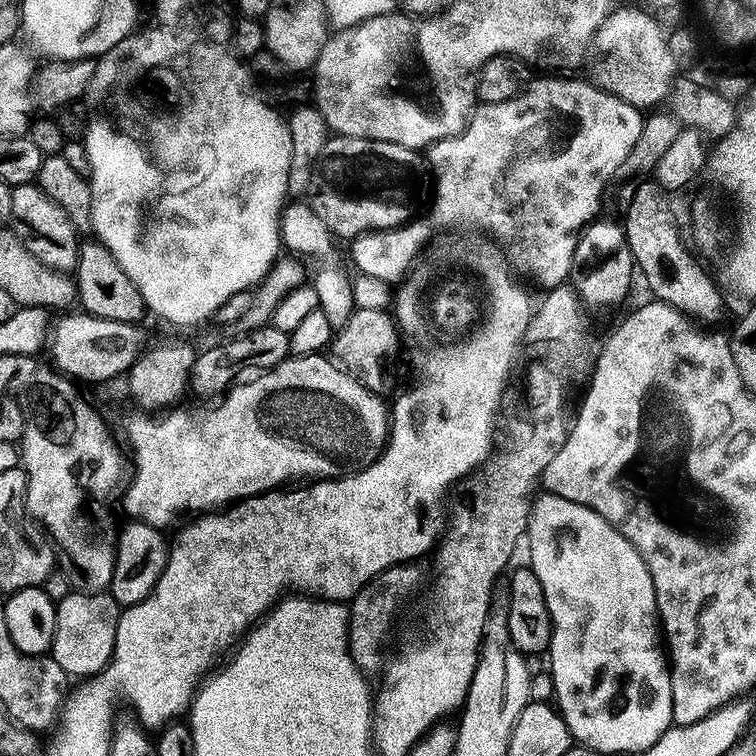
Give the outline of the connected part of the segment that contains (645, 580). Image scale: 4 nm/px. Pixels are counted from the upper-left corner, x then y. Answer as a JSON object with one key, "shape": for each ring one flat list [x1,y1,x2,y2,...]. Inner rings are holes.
{"shape":[[559,494,544,495,537,495,536,502,532,505,532,513,528,519,526,545,528,544,529,561,527,560,527,563,530,565,532,573,538,578,548,617,552,620,552,636,548,639,546,649,546,657,548,656,546,668,552,677,552,695,555,707,566,722,576,744,584,744,587,748,593,748,598,754,604,754,604,752,643,754,647,748,654,746,654,742,658,742,658,738,662,738,662,734,667,728,671,728,673,725,672,691,670,690,672,674,665,649,662,647,662,632,658,627,656,595,654,594,654,582,650,578,650,570,638,554,638,550,634,550,634,546,618,529,610,526,610,522,606,522,606,518,602,518,602,514,598,514,590,506,584,506]]}

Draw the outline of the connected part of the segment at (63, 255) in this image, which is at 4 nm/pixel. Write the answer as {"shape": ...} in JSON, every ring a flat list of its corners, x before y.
{"shape":[[35,183,13,188,12,197,14,198,12,224,16,235,26,246,26,250,30,250,30,254,34,254,38,262,46,262,46,266,59,272,71,273,76,266,81,241,66,210,55,204,41,188,36,187]]}

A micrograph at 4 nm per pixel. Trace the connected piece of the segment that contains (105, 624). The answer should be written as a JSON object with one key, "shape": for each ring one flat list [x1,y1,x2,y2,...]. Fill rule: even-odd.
{"shape":[[71,591,56,604,50,660,61,673,87,678,102,672,114,650,118,605,104,592],[64,671,64,672,63,672]]}

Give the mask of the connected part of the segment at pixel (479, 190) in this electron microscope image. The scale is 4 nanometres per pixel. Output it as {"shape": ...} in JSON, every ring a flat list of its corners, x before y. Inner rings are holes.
{"shape":[[540,80,536,85,533,83,531,86,525,87,524,91,520,93,519,96,513,96,510,100,503,100,497,104,485,104,481,103,479,107,473,111,472,116,468,120,468,125,464,127,463,132,459,136,451,136,450,138,442,138,438,142,428,145,426,149,426,159,431,172,434,177,434,196,436,192,436,202,432,206,432,213,429,214,428,220,420,220,421,218,413,219,411,222,406,223,401,226,401,228,392,228,389,232,365,232,364,235,355,237,351,241,352,244,352,264,357,268,357,273,360,276,369,276,370,278,378,278,379,280,385,282,399,282,408,275,414,261,421,255,422,249,433,239,434,231,432,228,436,228,439,224,461,224,464,228,477,228,480,233,485,237,491,238,497,248,500,249,505,261,510,265,511,271,513,273,519,274,521,272,524,276,529,276,536,284,541,284,541,289,551,290,553,288,561,287,569,279,572,270,572,252,576,249,576,241,578,239,578,234,583,232,593,220,597,219,598,213,596,212,600,208,600,199,604,196,604,187,612,180,612,175,619,170,620,167,625,167,628,164,628,156,634,150,634,142,638,142,638,134,642,134,642,126,644,125,645,113,641,109,637,108,635,105,631,104,629,101,624,101,620,97,616,97,613,93,604,91,603,88,597,86,595,83,587,84,584,80]]}

